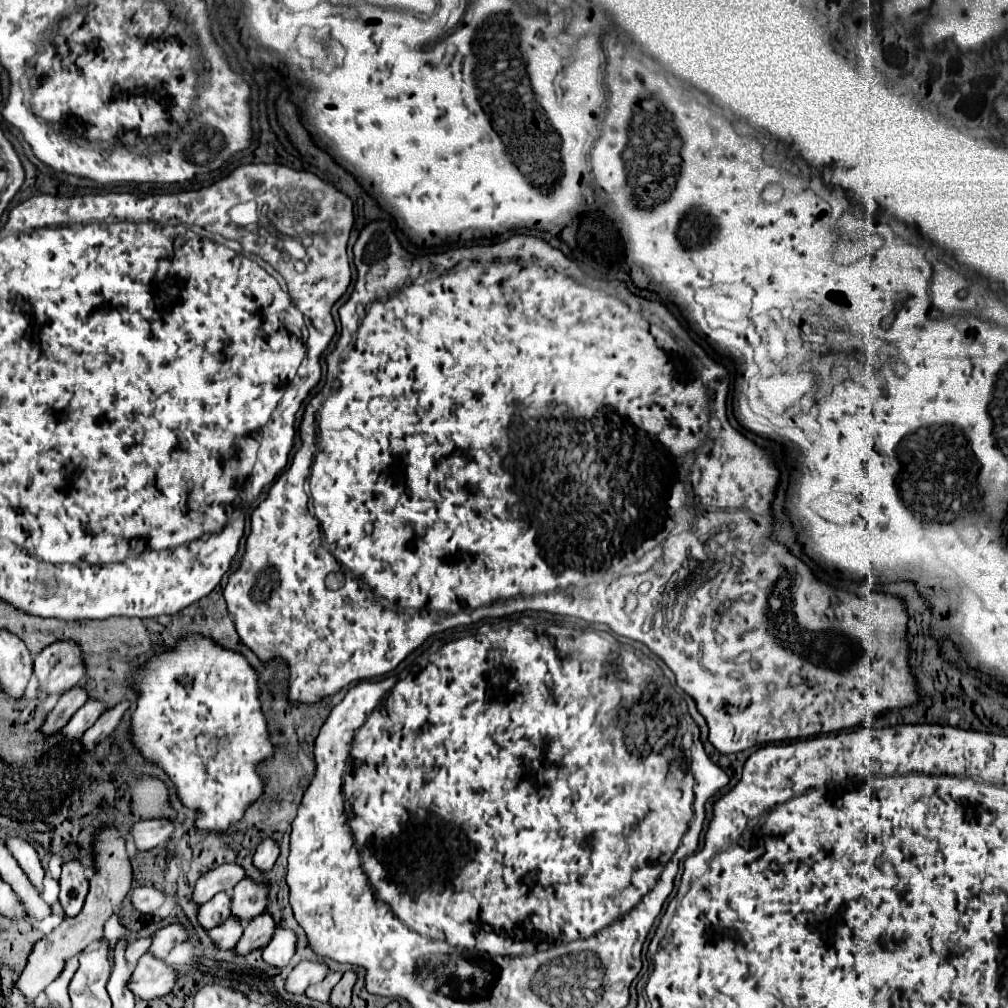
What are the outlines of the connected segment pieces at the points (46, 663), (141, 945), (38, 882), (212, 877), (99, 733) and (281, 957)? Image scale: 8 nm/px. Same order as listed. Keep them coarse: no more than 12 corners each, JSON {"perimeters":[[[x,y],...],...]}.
{"perimeters":[[[63,640],[35,658],[39,692],[61,696],[79,684],[79,648]],[[139,938],[125,950],[125,960],[135,966],[149,950],[151,938]],[[9,838],[7,848],[41,894],[43,870],[31,844]],[[237,864],[203,874],[191,900],[201,906],[217,892],[231,892],[245,878]],[[129,702],[101,714],[83,734],[83,750],[93,750],[119,724]],[[275,930],[263,948],[263,962],[283,968],[295,954],[297,936],[291,930]]]}

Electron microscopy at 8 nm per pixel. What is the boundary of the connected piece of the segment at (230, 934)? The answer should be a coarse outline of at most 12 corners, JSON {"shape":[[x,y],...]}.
{"shape":[[235,918],[211,928],[209,938],[219,950],[229,950],[243,934]]}

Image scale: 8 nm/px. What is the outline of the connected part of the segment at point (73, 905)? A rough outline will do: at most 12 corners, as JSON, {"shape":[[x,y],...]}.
{"shape":[[63,864],[59,902],[77,916],[89,890],[85,868]]}

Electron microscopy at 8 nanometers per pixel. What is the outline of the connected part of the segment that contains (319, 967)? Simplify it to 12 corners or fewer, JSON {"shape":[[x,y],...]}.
{"shape":[[299,962],[285,980],[289,994],[303,994],[329,968]]}

